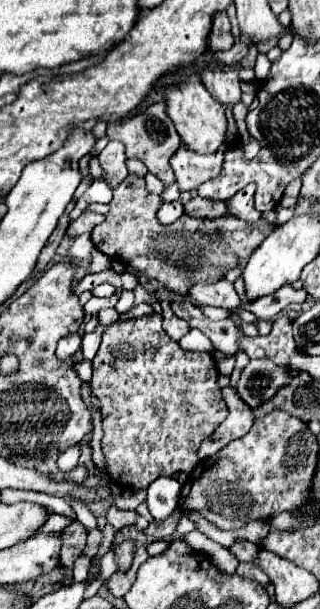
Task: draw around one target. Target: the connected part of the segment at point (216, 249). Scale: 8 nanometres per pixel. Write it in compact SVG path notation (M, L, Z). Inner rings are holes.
M130 174L114 190L110 206L112 210L108 212L106 220L92 232L94 246L114 260L124 260L124 264L134 268L136 272L156 278L166 288L182 296L186 296L188 288L196 282L218 282L228 270L246 266L250 254L272 230L272 226L266 220L250 224L238 220L236 216L226 216L220 220L204 220L204 218L190 218L186 214L180 216L180 220L176 220L174 224L162 226L156 218L156 212L162 206L162 198L150 194L146 190L144 178L134 174ZM204 230L216 230L216 234L222 234L222 238L212 240L210 236L204 234Z

